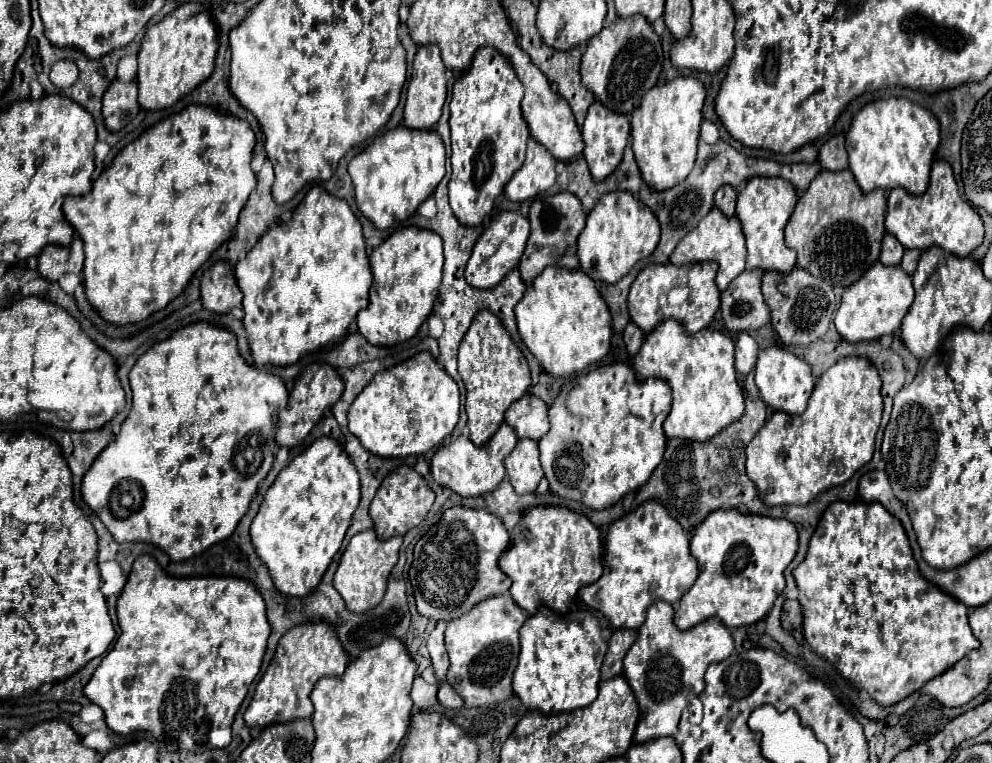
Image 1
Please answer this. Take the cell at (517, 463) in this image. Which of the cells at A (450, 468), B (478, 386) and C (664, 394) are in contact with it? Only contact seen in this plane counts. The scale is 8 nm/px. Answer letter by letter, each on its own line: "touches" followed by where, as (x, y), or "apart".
A: touches (508, 455)
B: apart
C: touches (539, 459)

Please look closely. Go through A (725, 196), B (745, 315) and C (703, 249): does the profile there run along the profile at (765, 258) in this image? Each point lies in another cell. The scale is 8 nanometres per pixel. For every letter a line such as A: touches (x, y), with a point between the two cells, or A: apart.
A: touches (736, 202)
B: touches (755, 268)
C: touches (744, 237)

